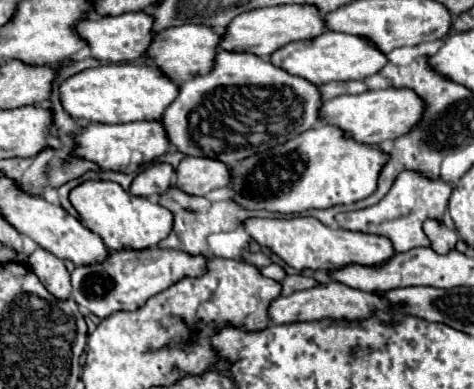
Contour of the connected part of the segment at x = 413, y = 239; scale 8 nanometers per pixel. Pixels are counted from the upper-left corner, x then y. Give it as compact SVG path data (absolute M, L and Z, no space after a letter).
M406 171L406 173L398 175L392 189L388 191L386 197L382 197L382 201L378 201L376 205L370 205L366 209L338 213L336 225L342 229L348 229L348 231L360 231L360 233L386 237L392 241L396 253L418 247L418 245L430 247L430 239L426 237L422 225L426 219L434 219L434 221L444 219L450 193L452 193L452 183L448 183L440 177L432 179L418 171Z

